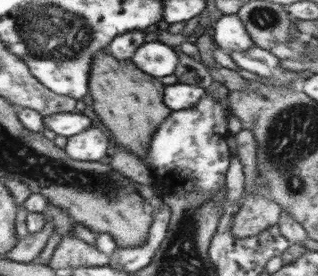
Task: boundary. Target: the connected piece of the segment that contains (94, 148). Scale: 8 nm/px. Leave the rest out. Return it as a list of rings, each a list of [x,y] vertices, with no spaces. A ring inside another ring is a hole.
[[[98,128],[85,129],[75,136],[68,137],[63,150],[76,161],[99,161],[107,155],[108,138]]]

